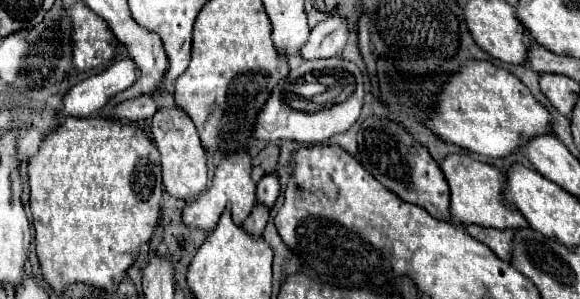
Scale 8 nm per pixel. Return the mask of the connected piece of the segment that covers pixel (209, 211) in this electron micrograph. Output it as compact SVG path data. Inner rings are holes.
M237 153L233 157L225 157L215 169L211 187L183 209L181 219L191 229L203 229L203 231L211 233L215 229L219 217L227 209L227 205L231 207L231 217L233 217L235 225L239 225L239 227L243 225L245 217L255 207L255 183L251 181L251 161L249 161L247 153ZM231 201L233 201L233 205L231 205Z

